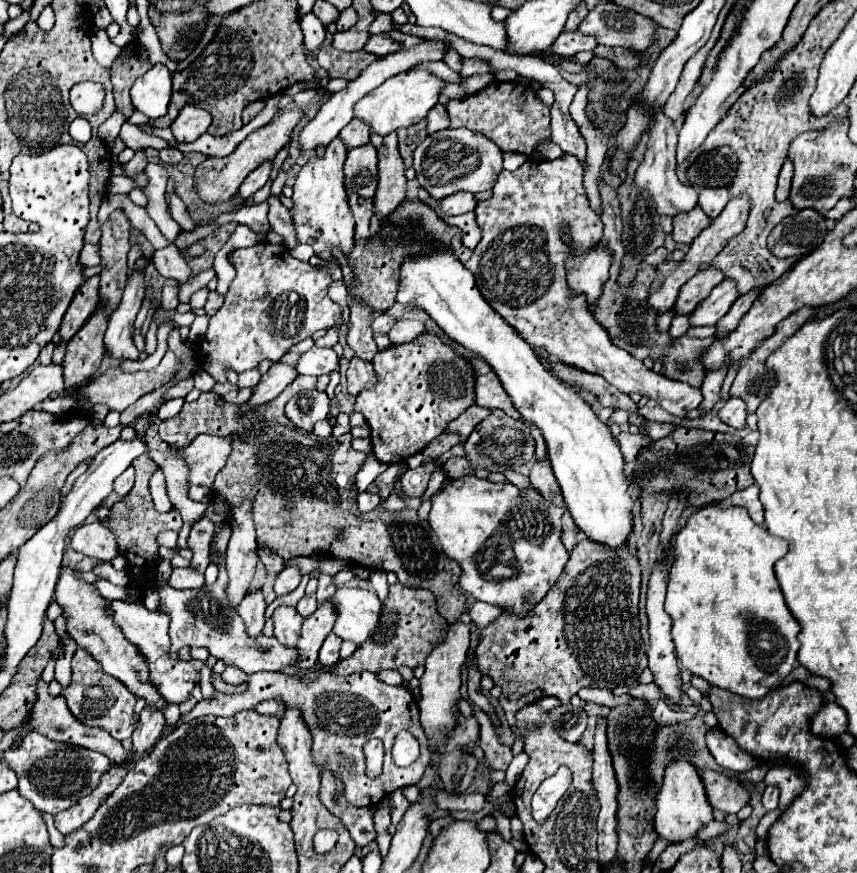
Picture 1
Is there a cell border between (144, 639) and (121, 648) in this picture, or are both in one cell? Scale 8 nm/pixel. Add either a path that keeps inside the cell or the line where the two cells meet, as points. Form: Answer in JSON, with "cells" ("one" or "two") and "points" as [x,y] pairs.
{"cells":"two","points":[[106,612],[116,623],[116,626],[123,630],[126,640],[135,644],[145,656],[145,661],[147,661],[149,666],[150,680]]}

